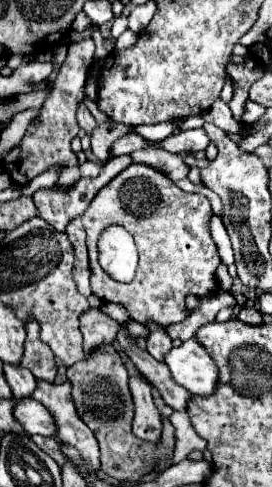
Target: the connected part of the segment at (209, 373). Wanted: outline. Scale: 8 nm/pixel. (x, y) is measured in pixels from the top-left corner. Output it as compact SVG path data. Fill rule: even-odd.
M188 339L180 347L172 347L166 353L164 363L168 365L174 381L192 395L210 395L216 389L218 367L196 339Z

